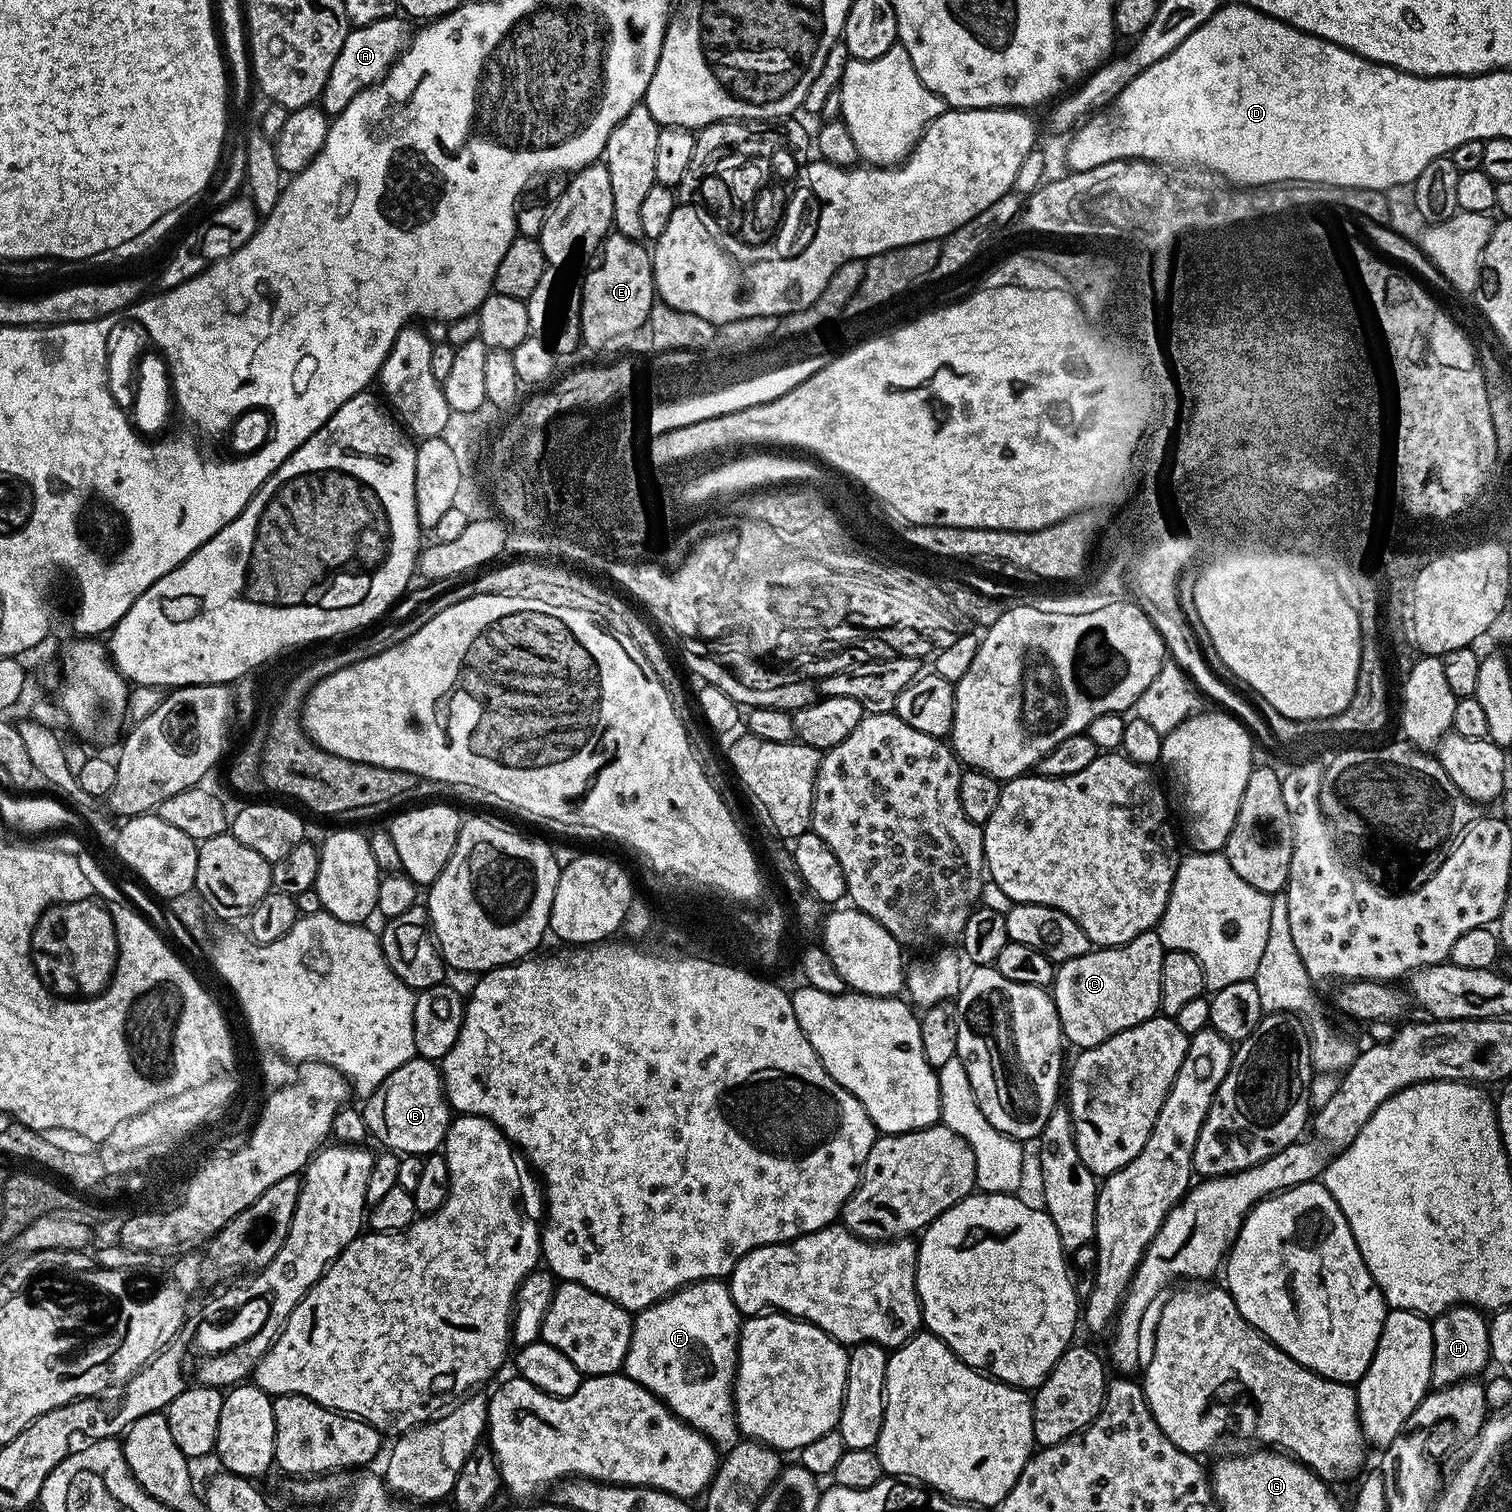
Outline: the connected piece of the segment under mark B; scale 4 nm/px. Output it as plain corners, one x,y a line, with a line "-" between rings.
415,1055
411,1060
402,1062
394,1074
380,1083
378,1090
366,1097
362,1115
368,1136
376,1139
381,1149
404,1156
427,1158
433,1155
443,1145
454,1119
437,1061

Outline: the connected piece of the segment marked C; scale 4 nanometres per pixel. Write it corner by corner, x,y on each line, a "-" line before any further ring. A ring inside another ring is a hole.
1153,930
1138,934
1125,944
1113,948
1097,947
1078,958
1065,960
1055,969
1054,979
1050,985
1050,995
1056,1004
1060,1028
1064,1032
1065,1041
1069,1045
1077,1044
1077,1049
1093,1048
1109,1040
1127,1028
1146,1022
1151,1016
1157,1015
1160,1006
1160,983
1162,982
1162,958
1165,948
1160,941
1159,931

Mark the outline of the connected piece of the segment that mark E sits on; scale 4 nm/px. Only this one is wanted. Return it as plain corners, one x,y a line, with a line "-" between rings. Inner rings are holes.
617,231
609,234
600,245
596,268
585,274
580,288
580,338
585,349
603,350
606,342
622,334
639,332
647,325
654,303
654,285
652,258
644,246
641,241
626,238

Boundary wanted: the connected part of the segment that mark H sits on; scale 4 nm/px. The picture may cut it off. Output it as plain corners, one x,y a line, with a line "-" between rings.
1471,1306
1448,1308
1431,1321
1433,1330
1433,1370
1431,1387
1439,1390
1471,1381
1490,1364
1488,1320
1481,1309

